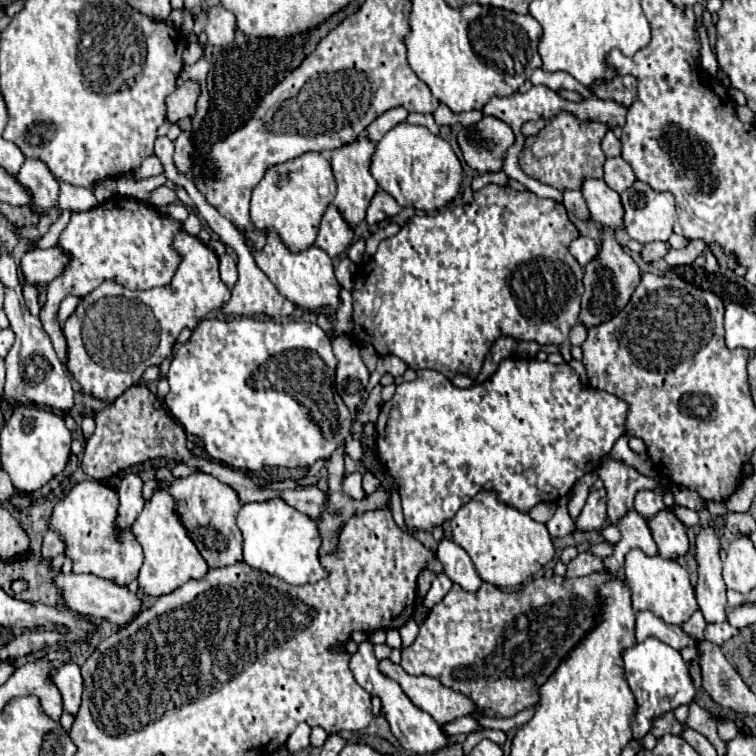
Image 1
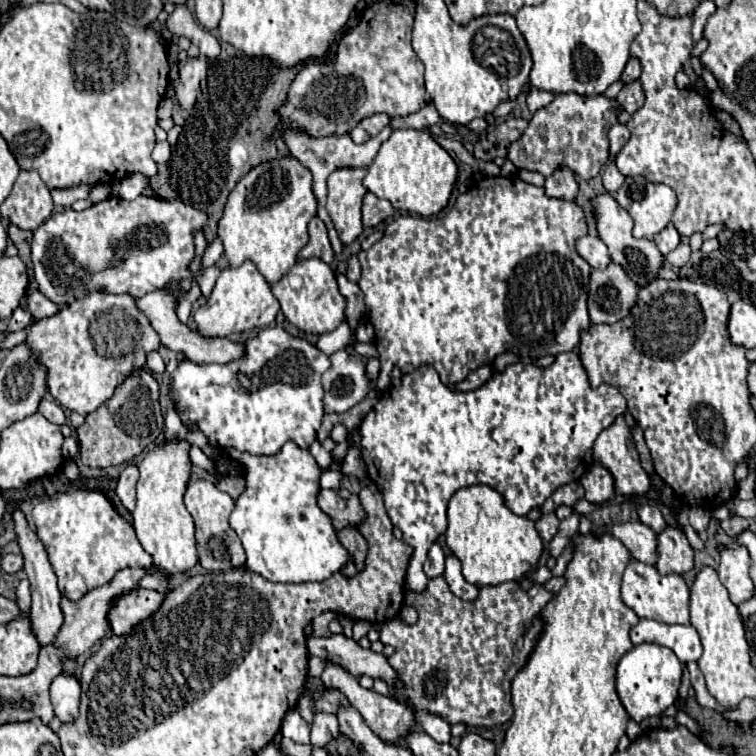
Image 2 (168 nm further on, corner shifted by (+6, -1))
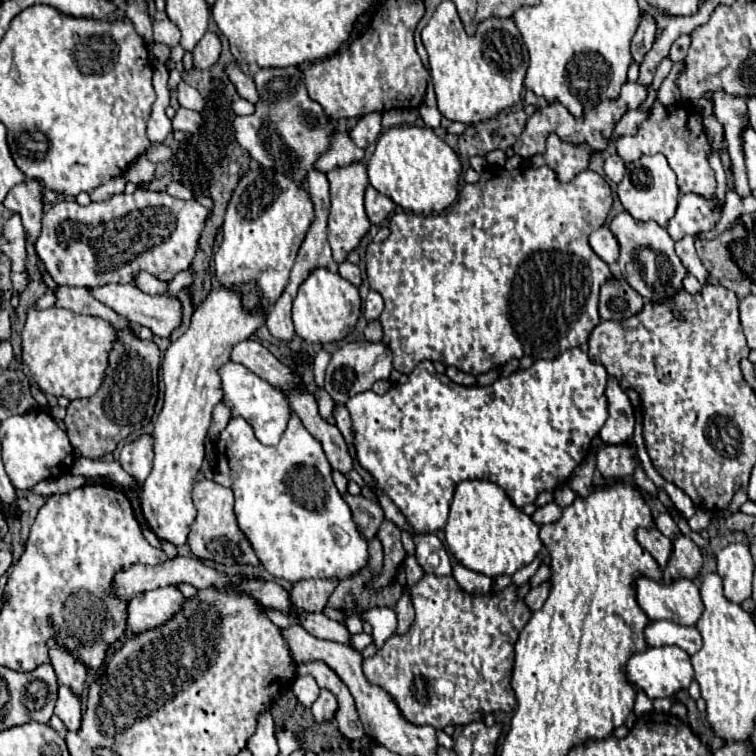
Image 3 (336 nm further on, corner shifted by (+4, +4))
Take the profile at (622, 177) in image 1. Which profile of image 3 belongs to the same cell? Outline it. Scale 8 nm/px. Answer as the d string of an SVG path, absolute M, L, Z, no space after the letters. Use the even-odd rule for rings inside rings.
M612 154L610 158L606 158L606 162L604 162L604 172L606 172L606 176L612 180L612 182L620 182L622 180L622 176L624 176L624 162L622 162L622 158L618 156L618 154Z

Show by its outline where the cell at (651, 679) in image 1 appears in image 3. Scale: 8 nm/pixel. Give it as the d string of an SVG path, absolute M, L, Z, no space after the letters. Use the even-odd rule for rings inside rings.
M662 646L662 648L648 648L646 652L638 652L628 660L626 666L628 678L632 684L642 688L648 698L670 698L682 688L688 688L694 680L694 670L690 664L690 656L678 646Z

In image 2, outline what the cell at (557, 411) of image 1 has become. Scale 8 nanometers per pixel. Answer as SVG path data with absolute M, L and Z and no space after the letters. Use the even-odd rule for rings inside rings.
M562 353L556 357L556 361L550 365L550 367L538 367L538 365L522 365L522 363L516 363L516 365L508 365L504 371L500 373L494 373L490 381L486 381L482 387L474 389L474 391L450 391L438 377L436 369L432 365L420 365L416 371L412 373L406 373L402 375L402 383L400 387L392 387L388 391L382 393L380 401L372 407L372 411L362 419L360 423L360 435L362 435L362 459L366 463L366 471L368 471L368 477L378 485L378 489L382 489L382 495L384 495L384 503L386 503L386 511L388 511L388 517L392 519L392 523L402 531L402 539L414 547L414 555L410 559L410 567L408 567L408 575L406 575L406 589L408 591L414 591L414 593L424 593L426 587L428 587L428 577L424 575L422 571L422 563L426 559L426 553L428 553L428 547L444 533L444 525L446 525L446 505L450 501L450 497L462 489L462 487L468 487L468 485L488 485L492 489L496 489L502 497L504 497L504 503L510 511L514 511L516 515L526 515L532 507L540 507L560 485L566 485L570 481L578 481L586 471L588 467L592 465L592 445L596 441L596 437L608 429L616 417L624 415L626 413L626 399L620 395L620 391L616 387L610 387L607 383L603 383L600 389L592 389L590 383L588 383L588 377L586 377L586 371L578 359L576 353Z

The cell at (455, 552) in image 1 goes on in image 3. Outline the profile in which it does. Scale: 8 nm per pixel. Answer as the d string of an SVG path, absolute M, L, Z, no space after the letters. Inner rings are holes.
M460 564L454 566L454 574L452 574L452 576L456 578L456 582L458 582L468 594L476 594L476 596L478 596L478 594L488 594L488 592L492 590L492 578L488 578L488 576L484 576L484 574L476 574L476 572L460 566Z

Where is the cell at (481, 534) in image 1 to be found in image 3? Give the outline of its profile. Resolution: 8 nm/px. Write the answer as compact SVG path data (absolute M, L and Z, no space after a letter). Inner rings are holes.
M484 480L460 482L454 490L450 514L446 522L446 546L454 558L468 570L496 578L500 574L514 574L530 564L542 550L538 526L522 510L512 506L510 498L500 486Z

